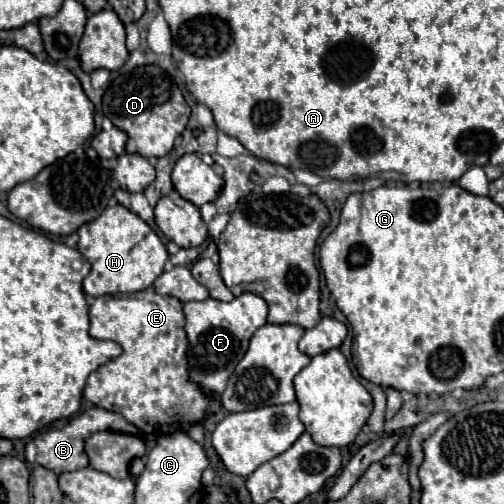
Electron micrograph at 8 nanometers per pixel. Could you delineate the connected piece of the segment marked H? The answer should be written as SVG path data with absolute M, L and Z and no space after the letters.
M122 205L106 207L98 219L78 229L78 237L78 251L92 265L90 273L84 277L82 287L84 293L92 297L148 289L164 271L168 261L168 251L162 239L136 213Z

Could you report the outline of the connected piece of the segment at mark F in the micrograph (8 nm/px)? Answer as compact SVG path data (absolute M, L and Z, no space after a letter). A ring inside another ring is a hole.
M242 293L240 297L234 297L230 303L222 303L208 297L204 301L186 301L184 315L186 315L184 331L188 337L186 359L190 381L196 383L206 395L212 395L218 401L222 391L226 389L228 377L232 375L234 367L248 349L252 333L258 327L266 325L268 305L260 295L254 293Z

